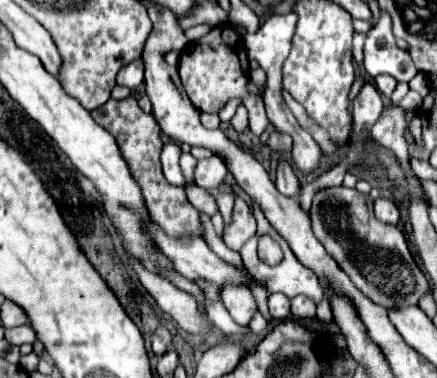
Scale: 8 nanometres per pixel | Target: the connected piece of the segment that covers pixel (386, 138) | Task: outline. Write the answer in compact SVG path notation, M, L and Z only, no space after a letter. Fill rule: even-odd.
M390 107L384 109L380 121L372 127L372 137L376 141L380 141L380 145L384 145L386 149L390 149L392 153L396 153L396 159L402 165L402 171L410 177L410 155L408 155L408 145L402 137L404 131L404 111L400 107Z

